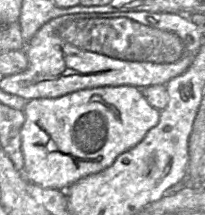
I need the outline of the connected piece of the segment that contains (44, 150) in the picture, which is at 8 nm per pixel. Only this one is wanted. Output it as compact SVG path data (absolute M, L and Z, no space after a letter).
M123 85L123 86L105 86L92 89L79 90L58 98L39 98L27 102L23 109L25 121L21 128L21 149L24 157L24 167L29 177L29 181L43 188L66 190L69 186L78 180L89 175L96 174L110 167L115 159L123 152L128 151L138 145L146 136L148 131L155 127L160 120L160 111L149 105L141 89Z

